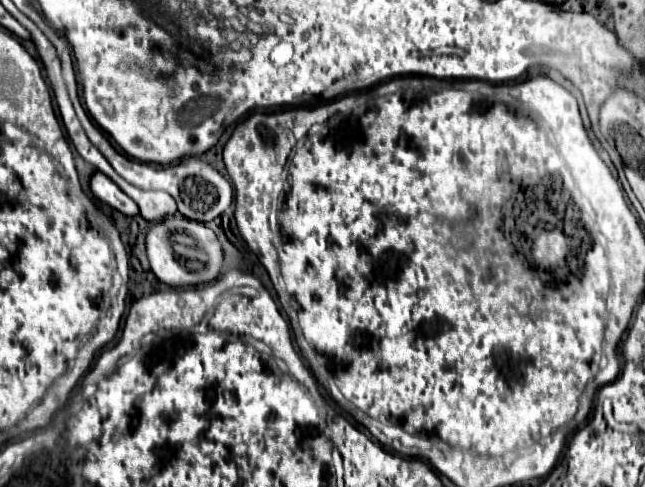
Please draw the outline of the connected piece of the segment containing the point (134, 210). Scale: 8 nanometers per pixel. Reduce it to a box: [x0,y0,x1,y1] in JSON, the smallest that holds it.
[90,172,138,216]

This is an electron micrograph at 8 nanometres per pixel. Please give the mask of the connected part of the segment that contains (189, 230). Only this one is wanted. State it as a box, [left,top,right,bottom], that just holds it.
[146,216,222,286]

